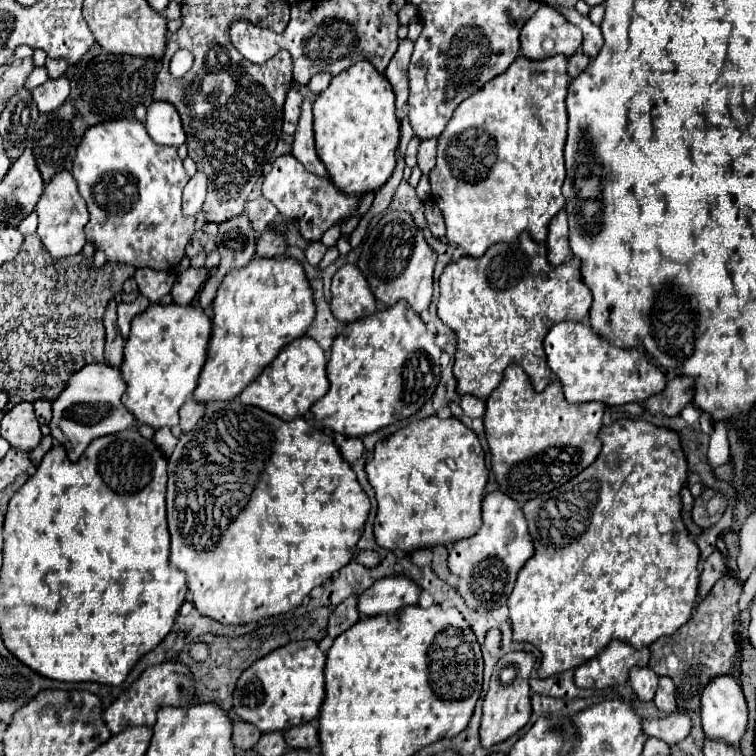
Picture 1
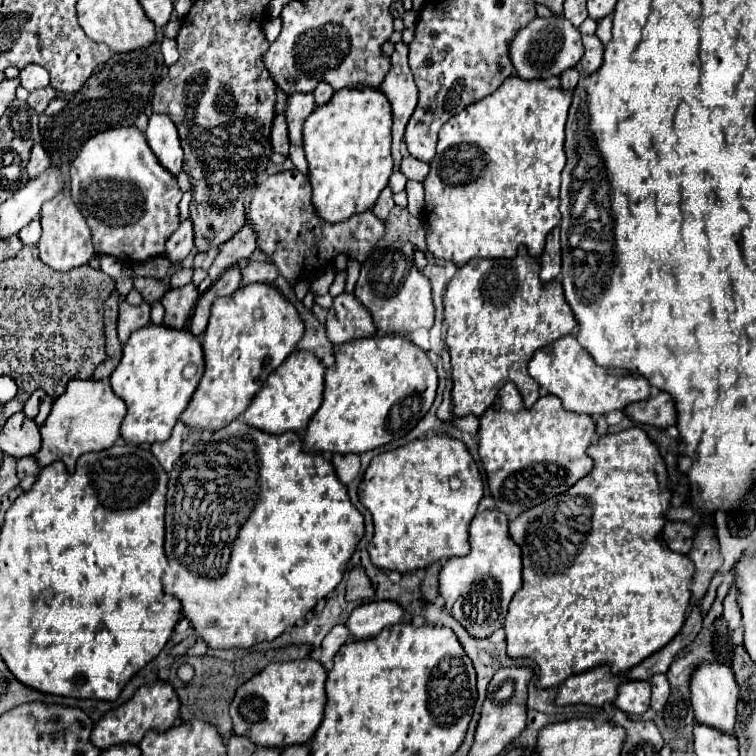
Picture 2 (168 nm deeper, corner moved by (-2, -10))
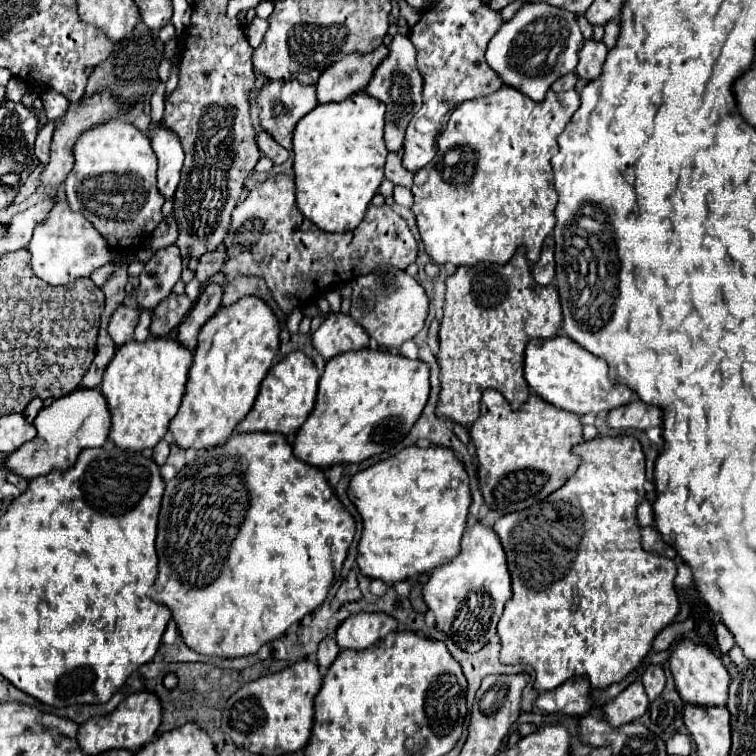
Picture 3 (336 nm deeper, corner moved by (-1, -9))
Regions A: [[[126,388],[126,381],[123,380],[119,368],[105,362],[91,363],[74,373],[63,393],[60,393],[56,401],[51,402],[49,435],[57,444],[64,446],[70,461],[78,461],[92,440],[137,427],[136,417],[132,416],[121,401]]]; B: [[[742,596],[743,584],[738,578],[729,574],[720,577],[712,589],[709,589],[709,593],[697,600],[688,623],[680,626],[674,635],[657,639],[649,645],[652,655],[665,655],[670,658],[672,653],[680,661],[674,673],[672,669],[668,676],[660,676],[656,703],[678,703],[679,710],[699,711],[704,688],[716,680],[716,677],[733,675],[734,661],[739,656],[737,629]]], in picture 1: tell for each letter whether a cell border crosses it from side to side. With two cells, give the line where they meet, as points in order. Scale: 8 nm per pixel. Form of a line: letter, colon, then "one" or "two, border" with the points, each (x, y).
A: one
B: two, border (669, 675), (674, 683), (675, 700), (677, 702)

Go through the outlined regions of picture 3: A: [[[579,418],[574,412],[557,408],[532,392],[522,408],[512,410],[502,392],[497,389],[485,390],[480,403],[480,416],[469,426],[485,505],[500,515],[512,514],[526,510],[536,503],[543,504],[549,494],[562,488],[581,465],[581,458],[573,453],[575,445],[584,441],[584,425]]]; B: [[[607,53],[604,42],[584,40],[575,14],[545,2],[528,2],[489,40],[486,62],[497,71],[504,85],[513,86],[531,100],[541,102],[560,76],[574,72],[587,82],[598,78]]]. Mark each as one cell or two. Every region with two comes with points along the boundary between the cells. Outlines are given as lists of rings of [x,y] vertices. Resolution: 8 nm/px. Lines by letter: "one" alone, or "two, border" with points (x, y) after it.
A: one
B: two, border (584, 40), (577, 54), (574, 72)

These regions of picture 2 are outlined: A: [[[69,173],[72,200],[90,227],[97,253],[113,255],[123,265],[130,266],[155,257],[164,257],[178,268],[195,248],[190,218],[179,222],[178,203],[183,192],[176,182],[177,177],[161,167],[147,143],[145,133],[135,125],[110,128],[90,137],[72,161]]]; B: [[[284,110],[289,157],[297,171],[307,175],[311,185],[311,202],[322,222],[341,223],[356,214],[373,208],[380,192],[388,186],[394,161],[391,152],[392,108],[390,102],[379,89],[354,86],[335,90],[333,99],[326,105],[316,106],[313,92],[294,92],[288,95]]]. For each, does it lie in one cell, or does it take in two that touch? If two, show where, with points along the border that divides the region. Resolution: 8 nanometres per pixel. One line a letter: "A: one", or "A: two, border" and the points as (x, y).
A: two, border (179, 222), (178, 226), (164, 243), (163, 256)
B: two, border (316, 106), (305, 118), (301, 126), (302, 149), (307, 163), (307, 174)

